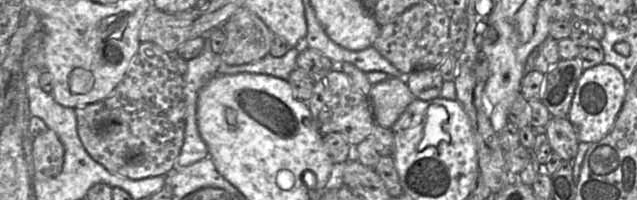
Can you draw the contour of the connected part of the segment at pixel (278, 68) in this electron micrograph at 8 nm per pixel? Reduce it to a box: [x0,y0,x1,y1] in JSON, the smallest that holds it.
[217,47,300,80]

